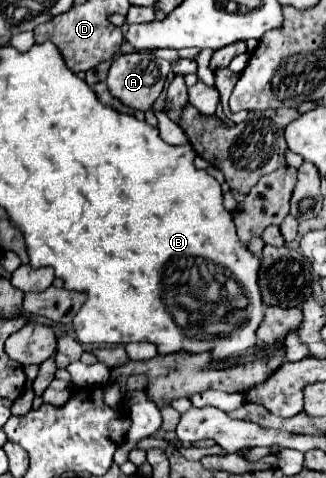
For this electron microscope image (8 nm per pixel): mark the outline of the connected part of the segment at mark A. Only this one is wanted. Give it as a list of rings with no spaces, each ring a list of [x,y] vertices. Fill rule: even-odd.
[[[129,52],[129,54],[119,54],[113,58],[113,64],[107,74],[107,88],[109,92],[119,98],[125,106],[137,108],[137,110],[151,110],[159,94],[163,92],[167,74],[171,70],[171,64],[163,58],[157,58],[153,52]]]

